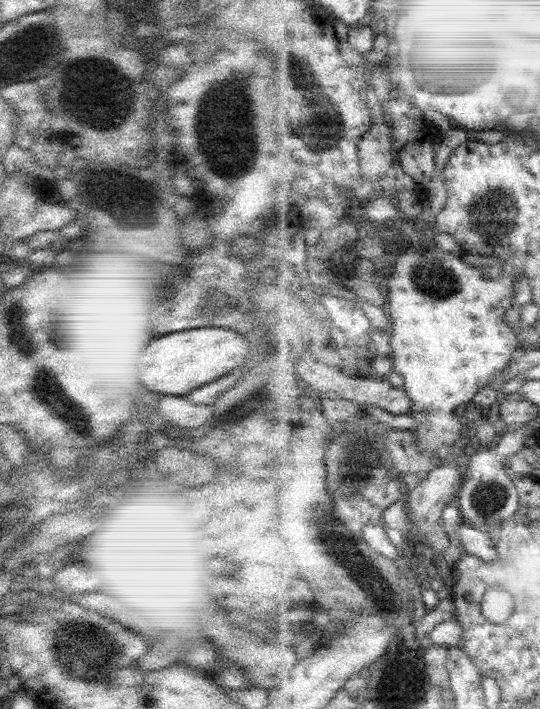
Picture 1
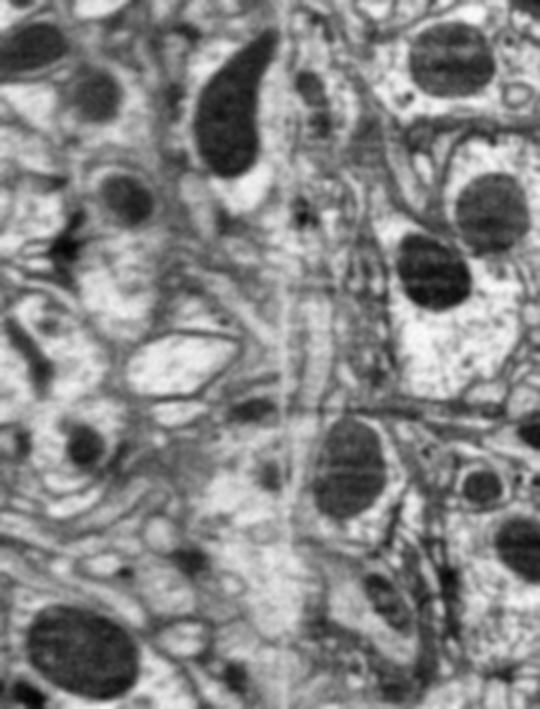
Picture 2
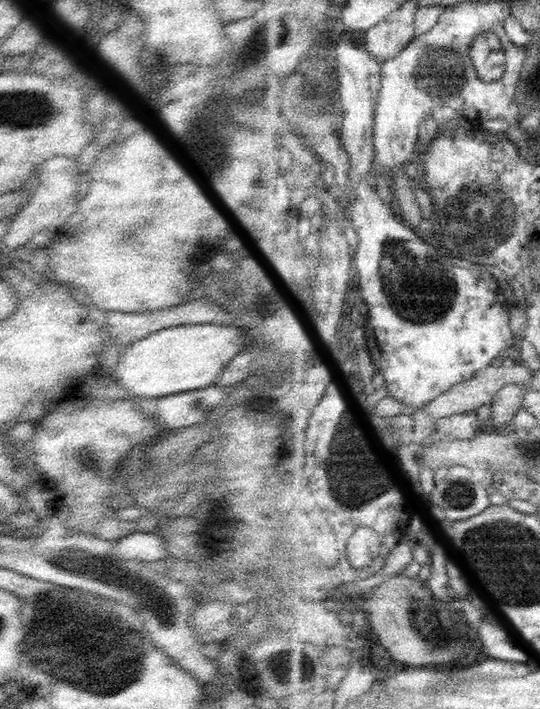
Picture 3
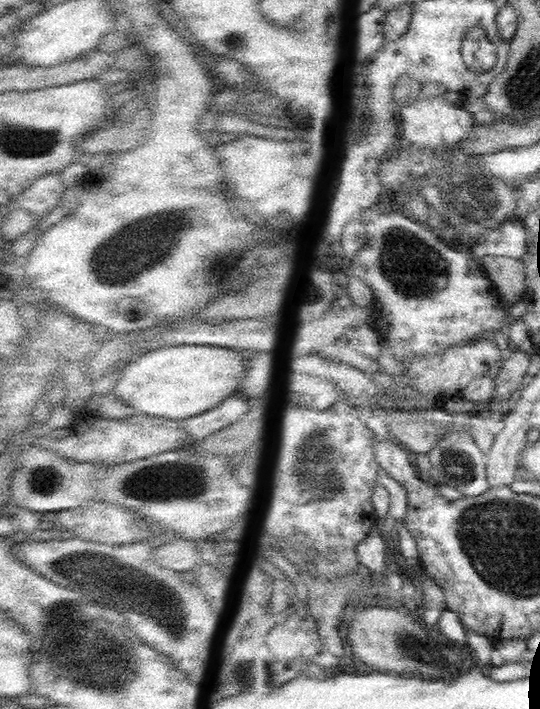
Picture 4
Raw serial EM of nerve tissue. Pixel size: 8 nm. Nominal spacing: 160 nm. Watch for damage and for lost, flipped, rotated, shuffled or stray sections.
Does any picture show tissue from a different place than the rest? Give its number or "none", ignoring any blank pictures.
none

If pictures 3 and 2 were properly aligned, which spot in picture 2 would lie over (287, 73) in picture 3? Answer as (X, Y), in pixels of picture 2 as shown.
(298, 65)

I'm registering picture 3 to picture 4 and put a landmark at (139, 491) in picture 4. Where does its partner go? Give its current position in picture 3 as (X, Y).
(118, 478)

